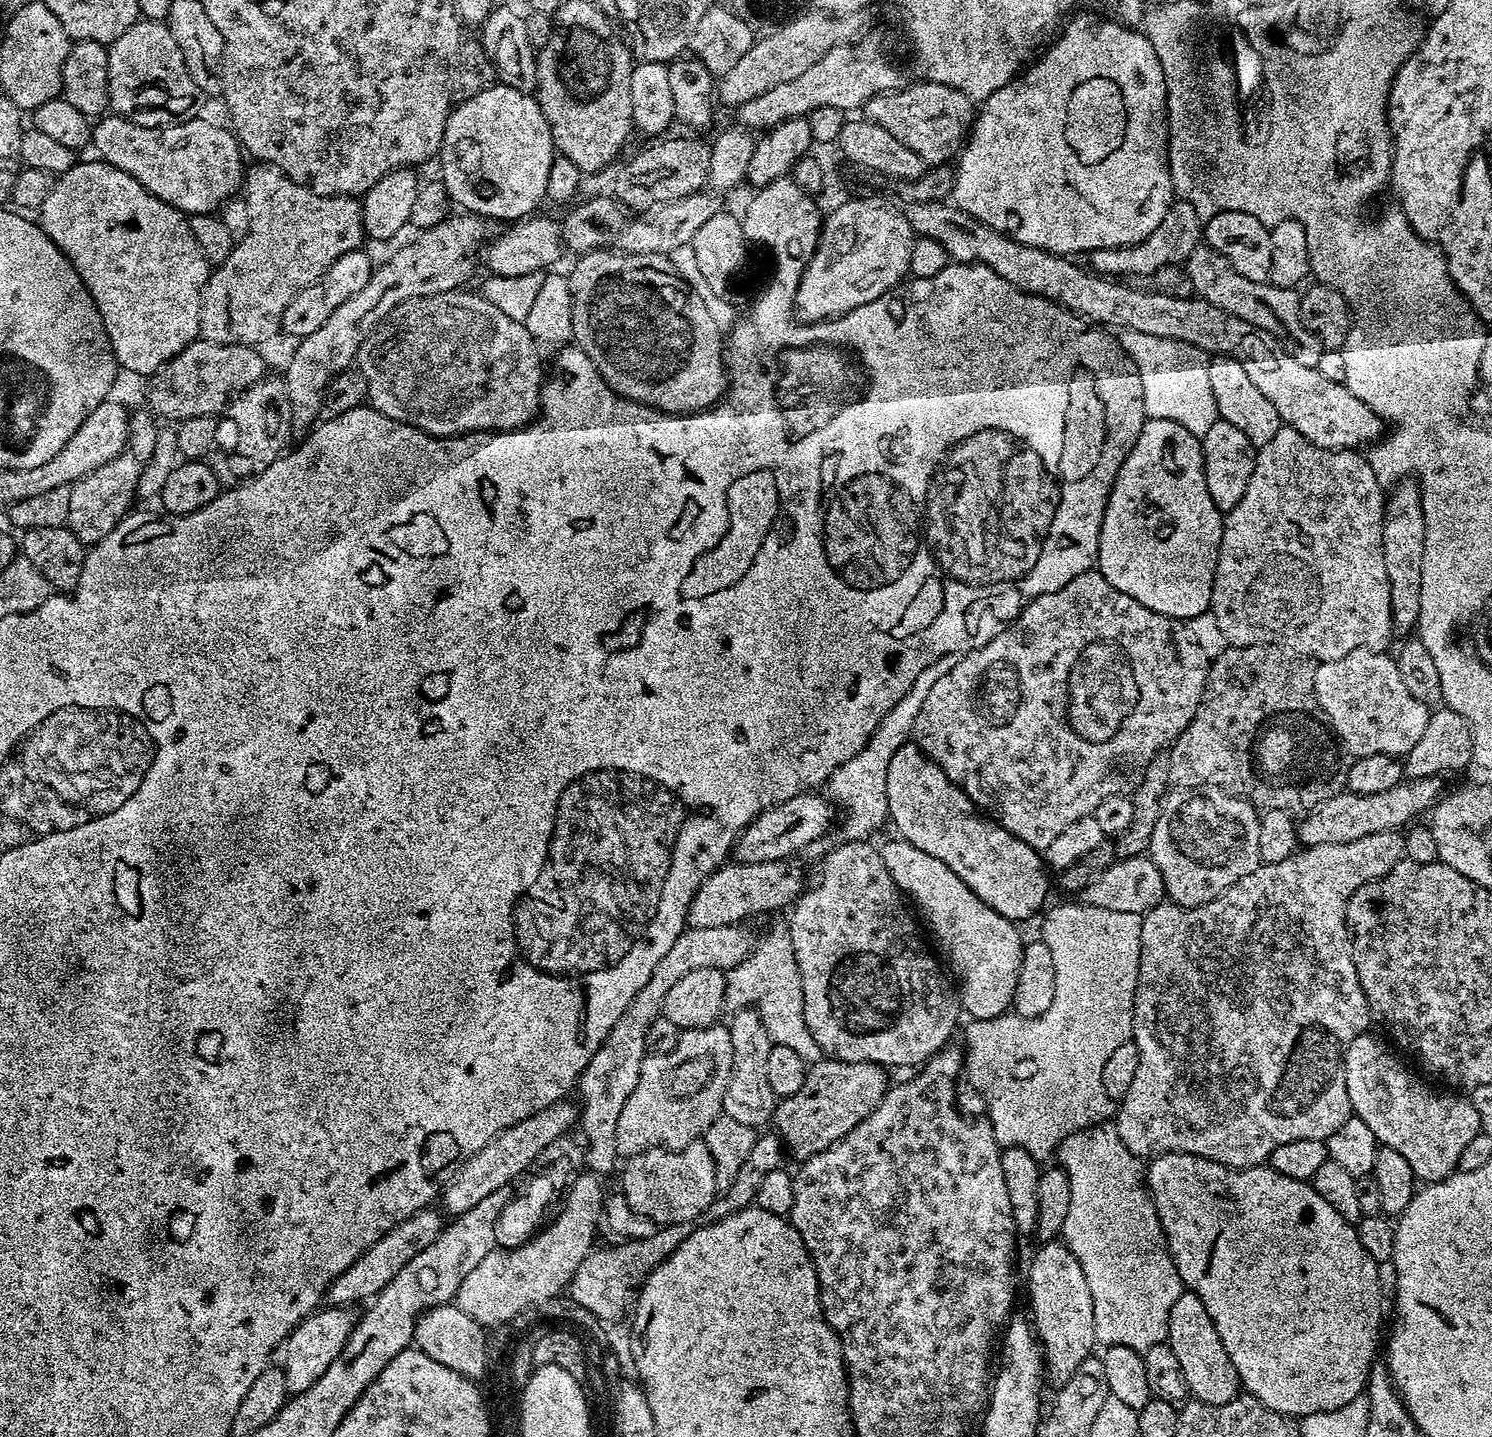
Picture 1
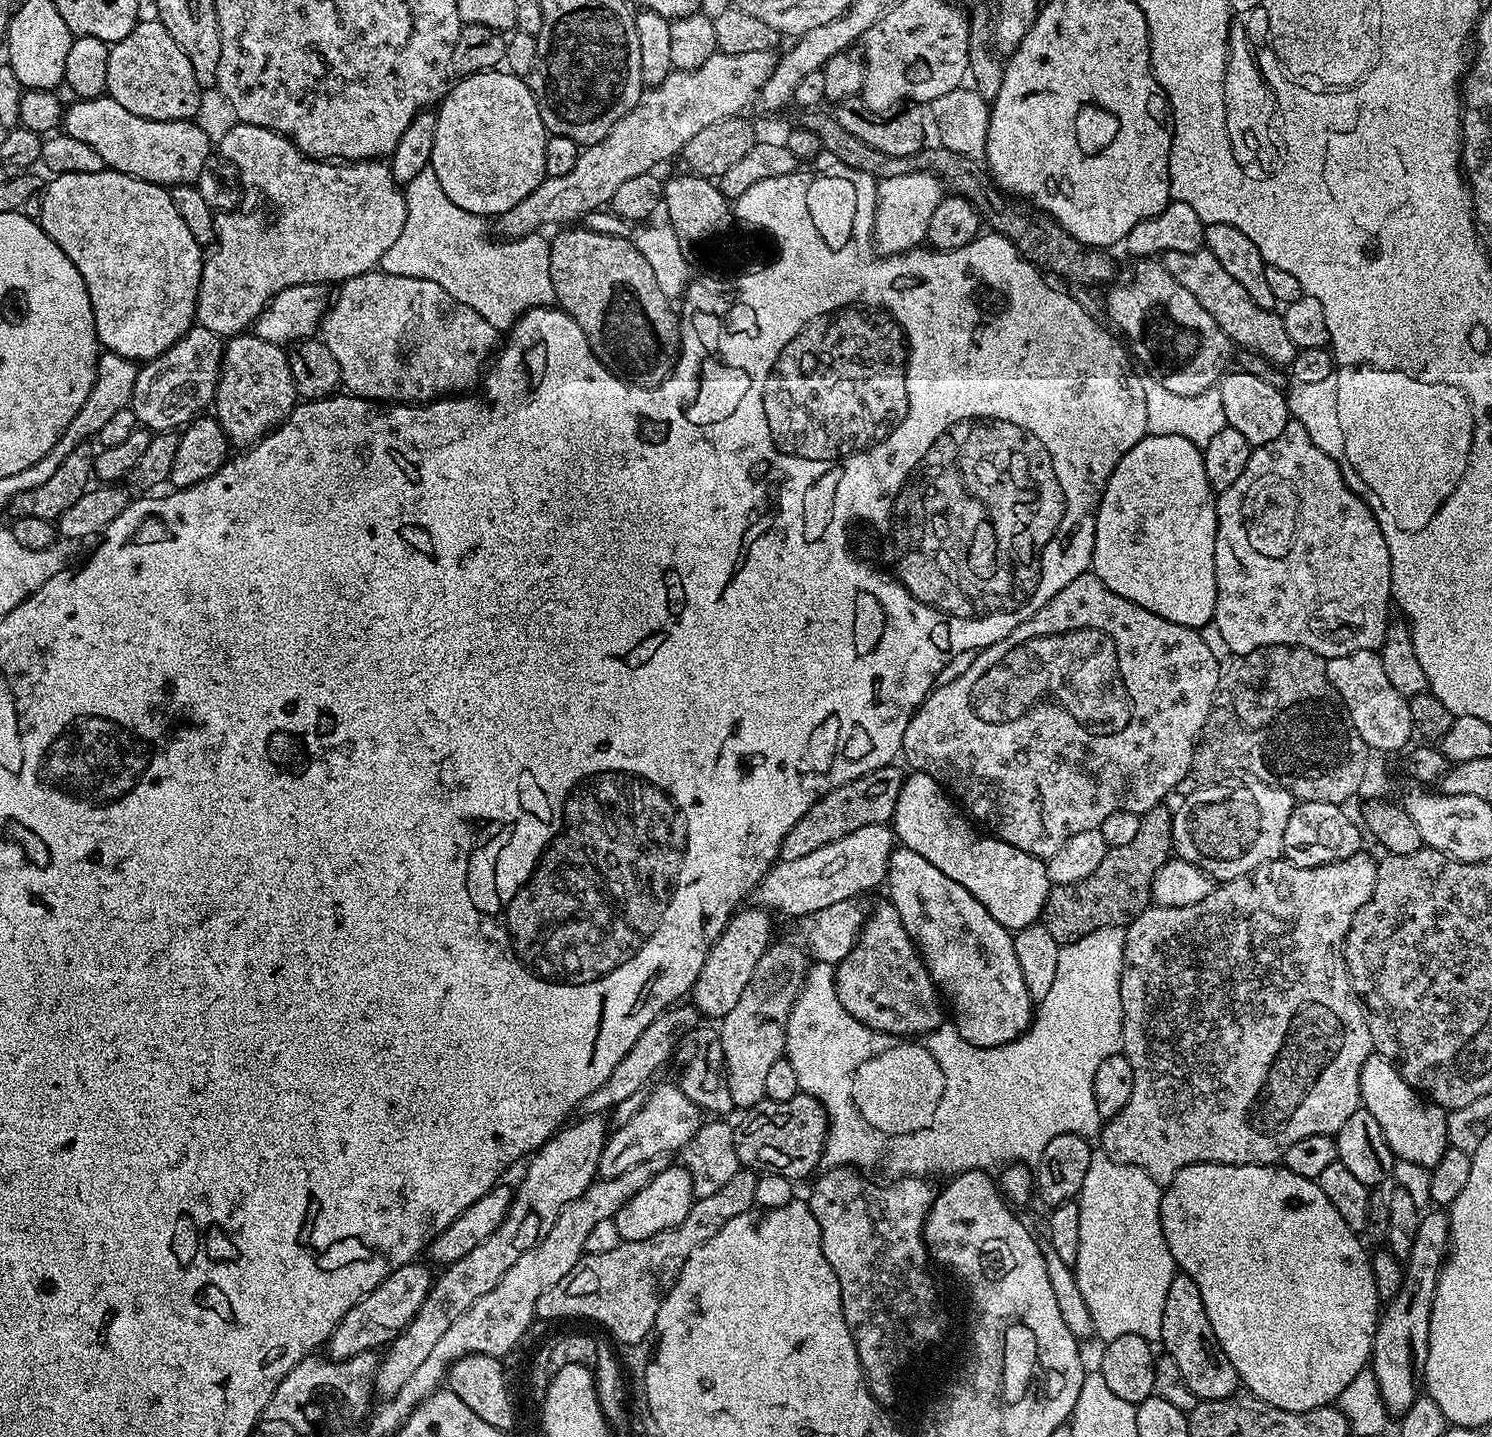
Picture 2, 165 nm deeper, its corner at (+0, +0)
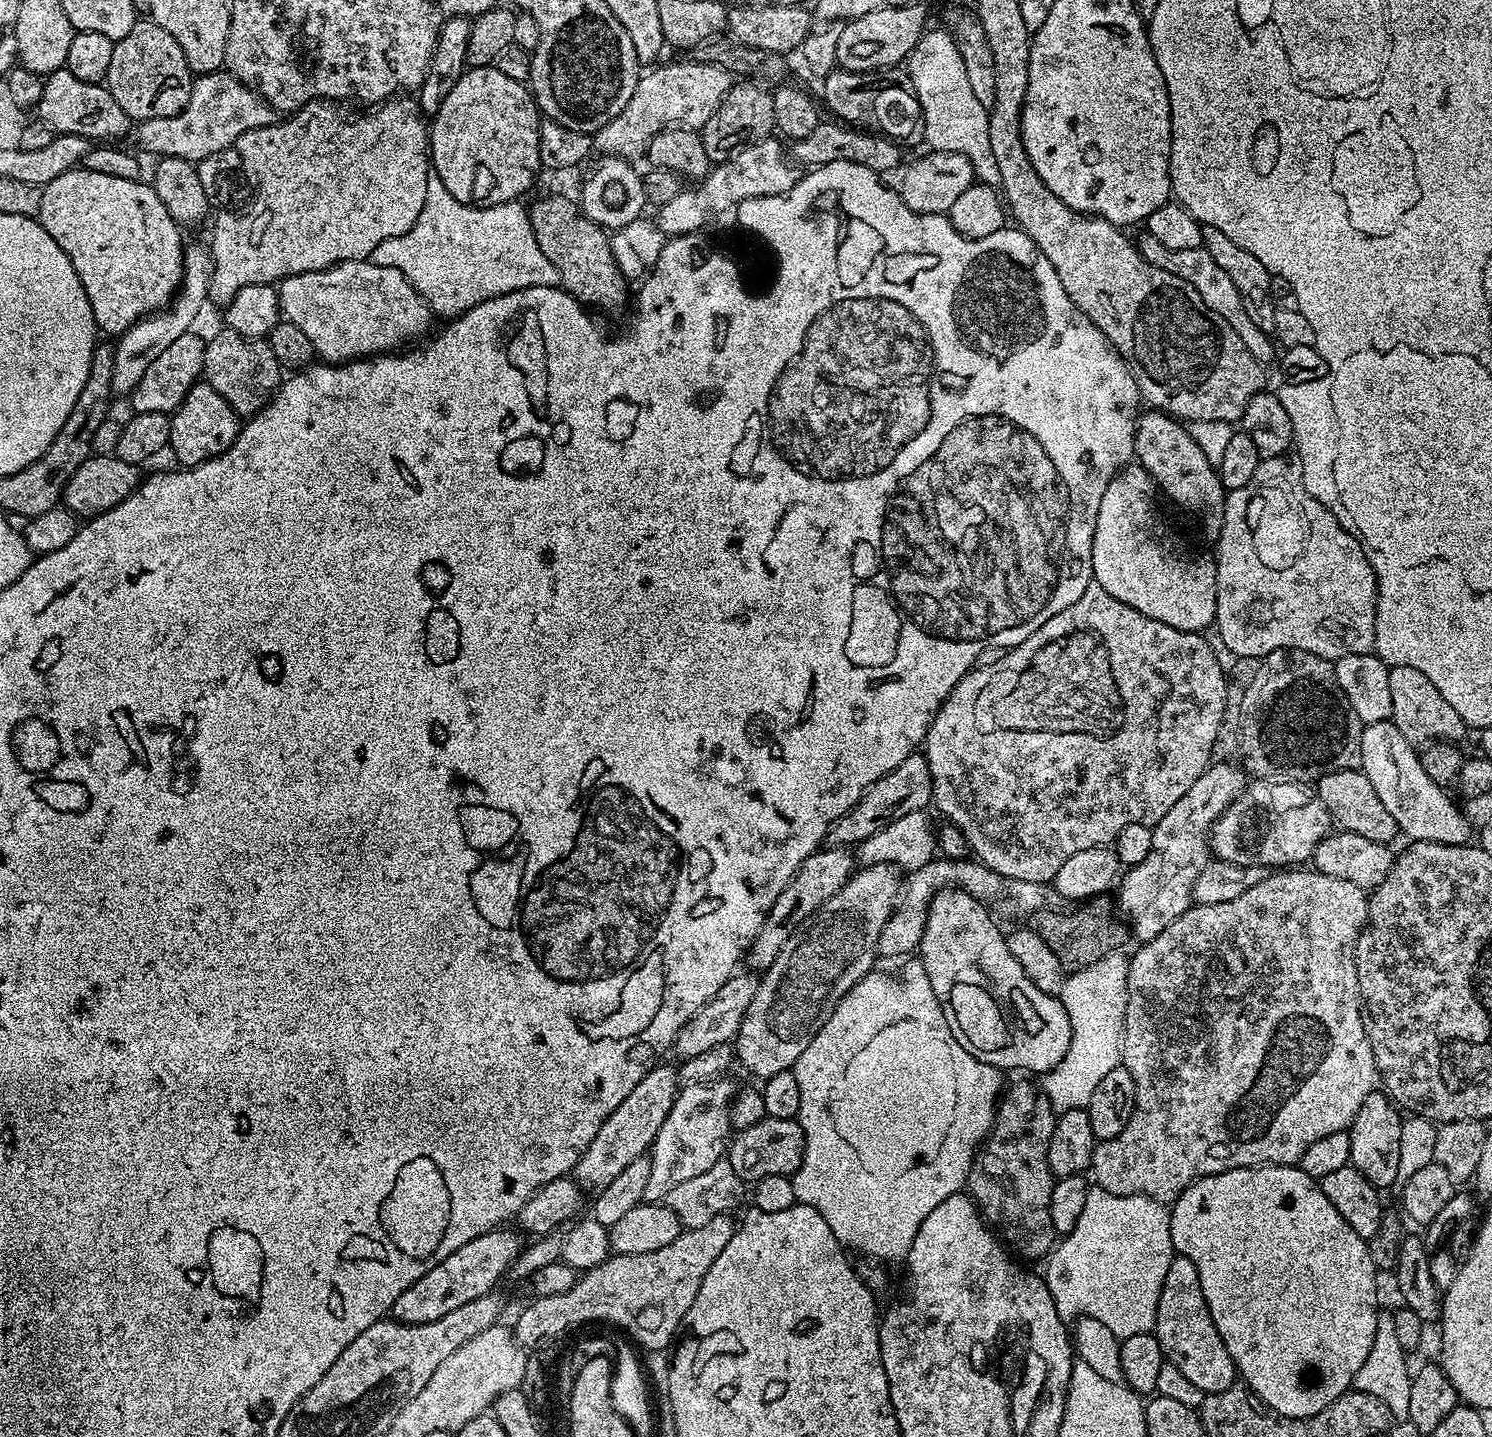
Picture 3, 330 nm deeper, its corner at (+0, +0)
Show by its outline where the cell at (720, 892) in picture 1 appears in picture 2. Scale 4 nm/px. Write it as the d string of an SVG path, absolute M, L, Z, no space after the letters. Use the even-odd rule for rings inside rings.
M888 824L861 826L859 830L854 830L854 834L846 834L846 838L838 838L838 842L826 842L826 846L818 846L818 850L813 850L803 858L780 860L773 864L756 888L755 903L773 913L785 912L788 916L803 918L818 910L826 910L826 906L834 906L834 902L856 900L859 892L866 892L870 888L878 887L879 884L881 887L885 883L893 847L894 832Z

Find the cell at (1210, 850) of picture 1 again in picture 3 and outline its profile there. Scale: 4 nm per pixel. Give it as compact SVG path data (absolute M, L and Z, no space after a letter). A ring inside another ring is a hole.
M1257 779L1249 783L1244 791L1236 797L1236 801L1226 809L1223 819L1219 821L1221 832L1215 833L1210 848L1221 860L1229 860L1238 866L1267 866L1276 870L1281 866L1300 866L1313 855L1316 847L1333 831L1334 821L1328 815L1326 806L1319 796L1308 792L1303 783L1289 782L1287 780Z

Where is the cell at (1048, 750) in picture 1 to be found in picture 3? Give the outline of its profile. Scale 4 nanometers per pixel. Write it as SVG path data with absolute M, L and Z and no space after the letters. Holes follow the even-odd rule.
M1098 583L1088 584L1086 590L1082 590L1082 598L1078 598L1078 602L1066 606L1066 610L1054 614L1054 618L1050 618L1048 621L1050 628L1056 628L1056 630L1060 624L1068 624L1068 622L1072 622L1072 626L1078 626L1078 628L1092 628L1092 630L1098 630L1108 640L1110 650L1112 650L1114 672L1116 672L1118 684L1122 688L1122 694L1126 698L1126 708L1124 708L1120 726L1114 734L1096 742L1086 736L1076 736L1070 730L1004 726L1004 724L1000 724L996 714L984 712L974 702L980 692L976 688L976 675L970 671L955 684L950 690L950 694L940 703L940 708L936 711L931 726L928 727L922 745L924 757L932 774L934 808L946 816L949 819L947 821L953 827L960 829L971 855L990 870L994 870L1006 878L1022 882L1038 882L1039 884L1051 882L1058 874L1059 868L1062 867L1062 862L1066 862L1066 858L1079 854L1082 850L1111 845L1116 836L1122 834L1122 830L1126 830L1128 824L1155 825L1156 821L1164 817L1166 810L1170 810L1170 806L1174 806L1174 802L1178 802L1178 798L1182 798L1182 794L1186 794L1186 790L1190 790L1190 786L1194 786L1194 782L1198 782L1200 775L1214 760L1218 730L1224 721L1224 710L1228 707L1229 682L1229 677L1218 664L1214 650L1210 648L1201 633L1174 630L1174 626L1166 626L1166 622L1146 618L1146 614L1138 614L1138 610L1134 610L1134 606L1126 606L1126 602L1118 602L1118 598L1114 598L1114 594L1106 594L1106 590L1102 590L1102 586Z

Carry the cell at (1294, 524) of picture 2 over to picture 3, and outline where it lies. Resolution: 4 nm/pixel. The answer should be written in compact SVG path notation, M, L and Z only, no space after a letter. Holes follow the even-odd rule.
M1285 454L1269 460L1261 460L1254 478L1246 486L1231 489L1224 497L1224 521L1220 535L1215 537L1216 552L1216 618L1214 628L1220 632L1223 641L1240 658L1246 656L1265 656L1279 648L1297 648L1310 654L1318 654L1330 661L1337 661L1350 654L1366 654L1376 647L1376 575L1368 561L1368 552L1359 540L1341 526L1339 518L1322 502L1308 493L1302 482L1302 466L1295 455Z

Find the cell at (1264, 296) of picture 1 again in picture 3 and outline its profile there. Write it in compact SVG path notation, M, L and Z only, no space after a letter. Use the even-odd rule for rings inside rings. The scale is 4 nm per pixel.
M1147 230L1141 231L1141 236L1135 237L1134 243L1136 249L1142 254L1142 258L1146 262L1150 262L1150 266L1154 266L1158 270L1166 270L1166 274L1174 274L1174 278L1182 278L1182 282L1194 286L1194 290L1198 290L1199 296L1202 297L1202 302L1206 302L1206 306L1212 311L1212 315L1226 318L1226 322L1230 322L1234 334L1238 334L1238 338L1242 338L1246 350L1250 350L1250 354L1254 354L1256 360L1268 366L1271 365L1272 359L1272 363L1277 359L1278 348L1273 337L1264 332L1262 326L1257 326L1251 320L1250 314L1246 314L1246 306L1242 306L1238 286L1234 286L1234 282L1230 282L1226 270L1222 270L1222 266L1218 266L1218 262L1214 262L1214 258L1210 258L1210 254L1203 246L1194 250L1170 250L1166 246L1162 246L1162 242L1158 242L1158 238L1154 238L1154 234L1150 234Z

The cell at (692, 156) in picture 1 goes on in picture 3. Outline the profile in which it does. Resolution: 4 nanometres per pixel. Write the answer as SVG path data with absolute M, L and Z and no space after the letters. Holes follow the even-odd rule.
M741 79L733 83L732 89L722 98L718 110L710 114L710 122L706 122L706 126L699 129L699 134L706 146L709 161L717 165L730 159L741 148L769 139L775 127L772 92L763 83Z

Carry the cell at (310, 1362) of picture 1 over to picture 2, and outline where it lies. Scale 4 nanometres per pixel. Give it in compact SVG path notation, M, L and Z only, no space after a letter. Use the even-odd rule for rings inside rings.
M420 1263L403 1264L398 1271L390 1273L370 1295L359 1300L350 1310L346 1310L326 1343L327 1355L331 1359L349 1360L351 1356L363 1352L383 1349L404 1332L414 1314L418 1314L422 1302L432 1288L433 1269L427 1263Z

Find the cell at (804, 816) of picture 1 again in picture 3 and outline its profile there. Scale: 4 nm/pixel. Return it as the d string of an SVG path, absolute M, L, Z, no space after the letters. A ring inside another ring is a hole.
M923 751L911 752L897 768L890 770L890 774L874 781L847 814L831 824L828 833L824 835L824 844L829 848L851 849L866 838L870 838L870 834L882 830L882 826L902 818L905 814L925 811L932 803L930 766L926 762Z

